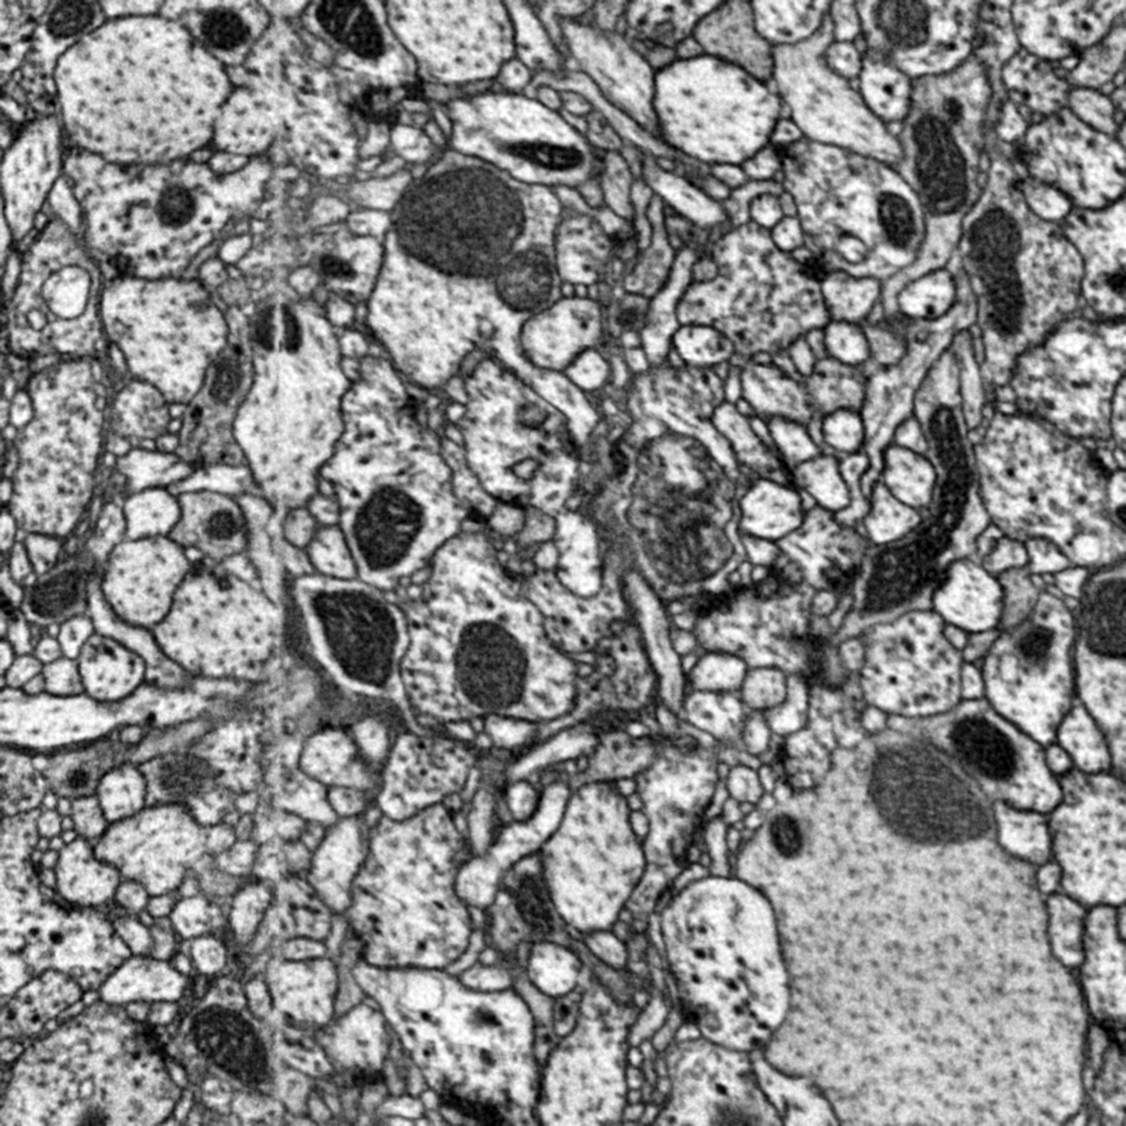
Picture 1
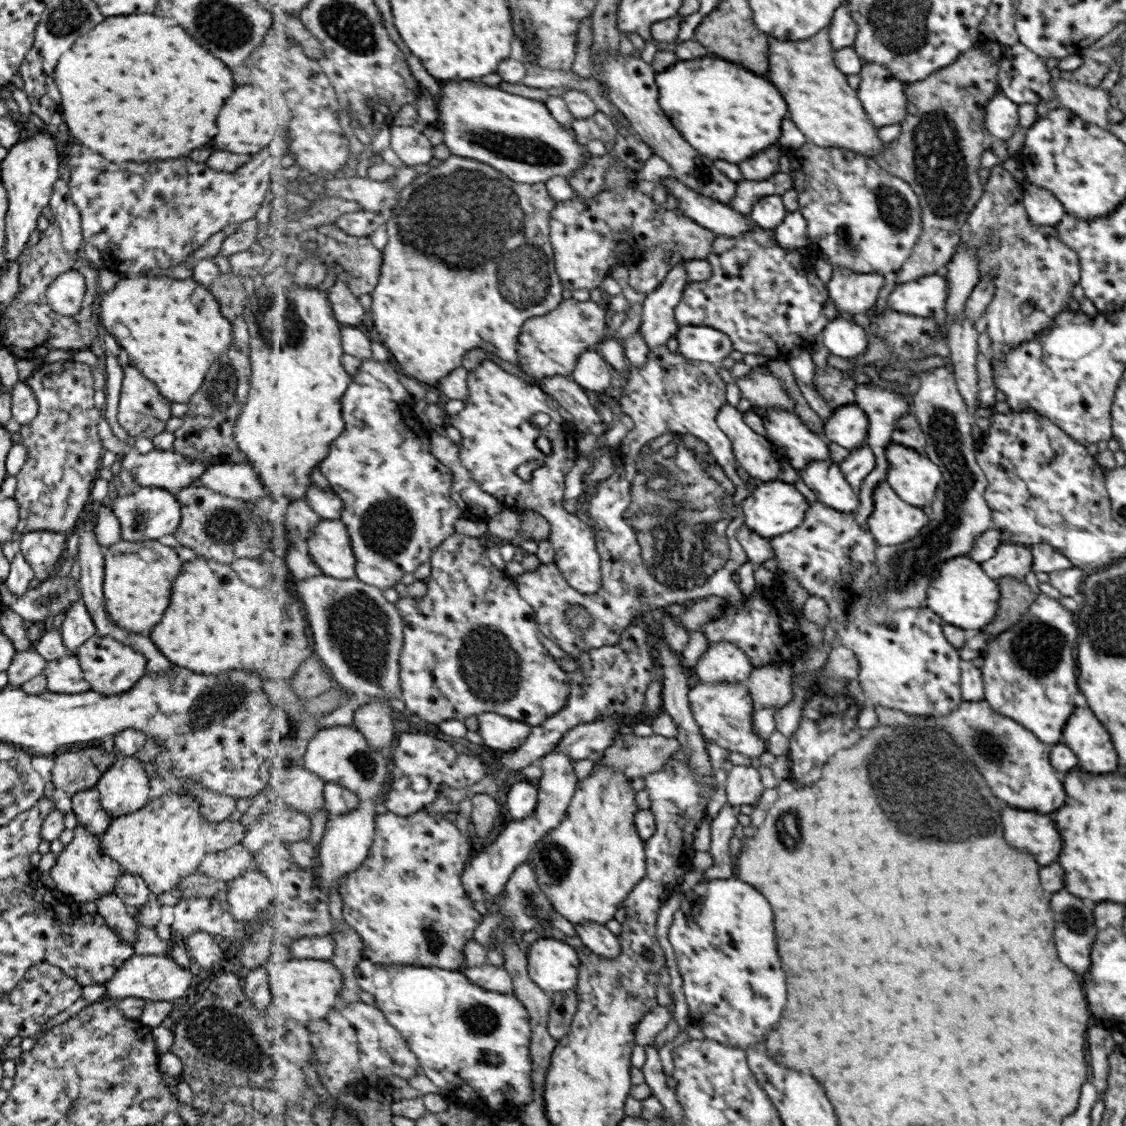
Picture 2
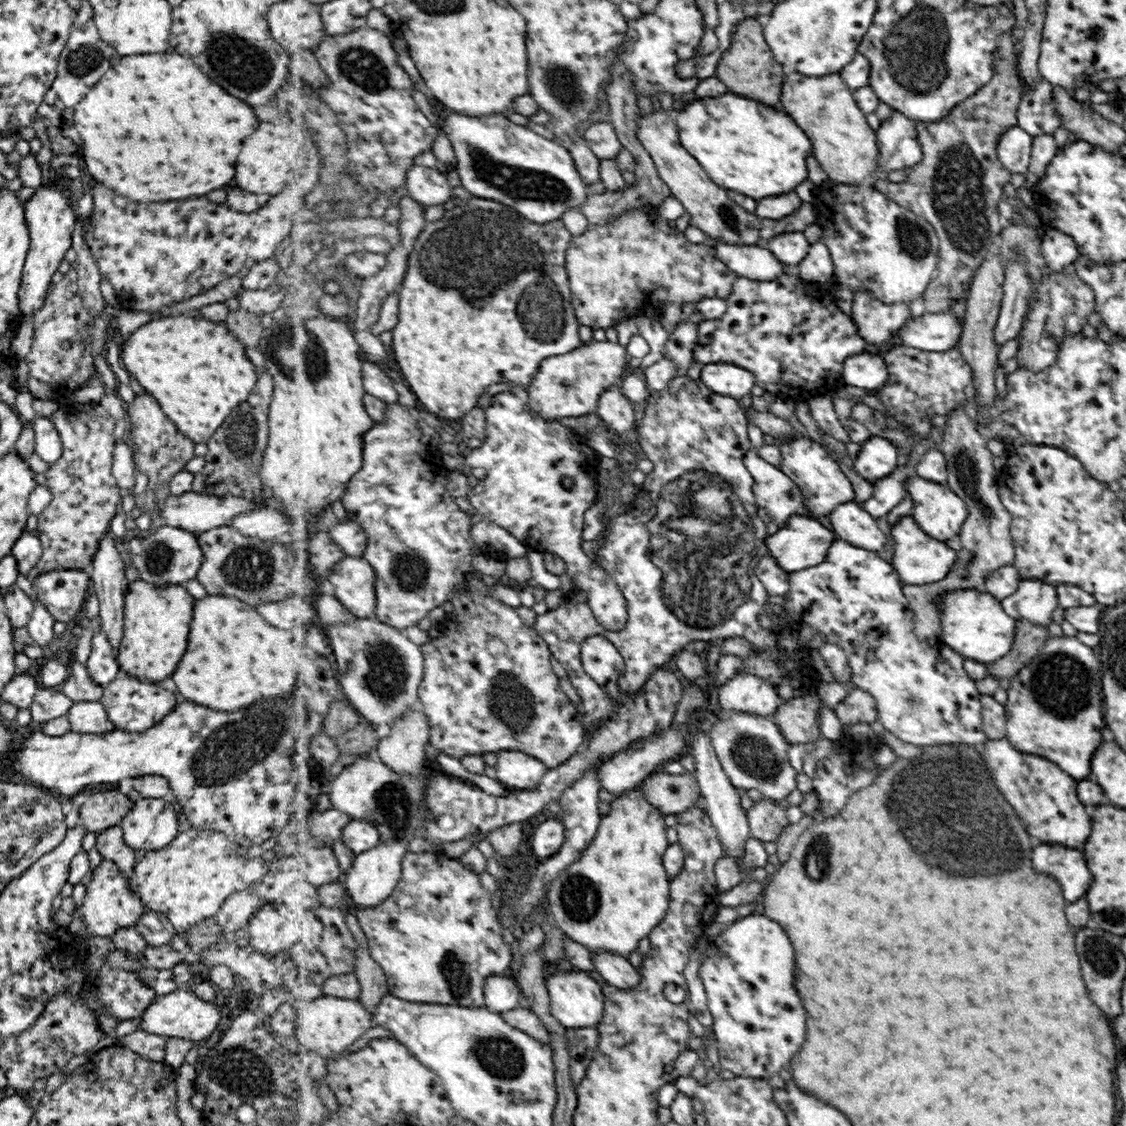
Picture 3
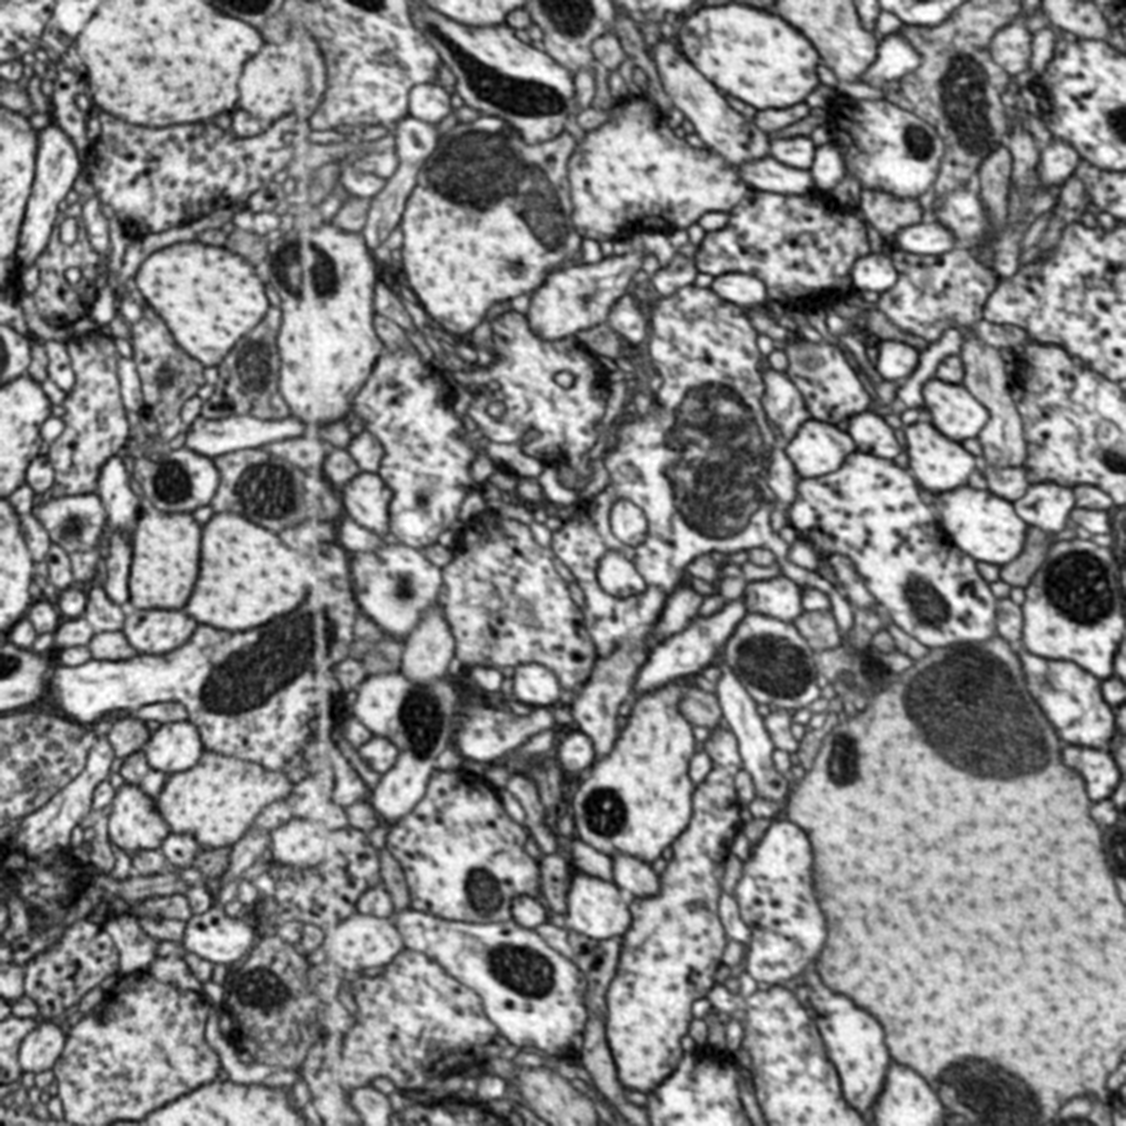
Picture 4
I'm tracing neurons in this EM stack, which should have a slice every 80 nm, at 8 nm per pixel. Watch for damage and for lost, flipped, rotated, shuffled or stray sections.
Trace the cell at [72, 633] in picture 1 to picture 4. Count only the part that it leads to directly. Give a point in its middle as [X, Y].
[120, 548]

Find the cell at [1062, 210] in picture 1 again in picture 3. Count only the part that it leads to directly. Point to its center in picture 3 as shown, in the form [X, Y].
[1057, 250]

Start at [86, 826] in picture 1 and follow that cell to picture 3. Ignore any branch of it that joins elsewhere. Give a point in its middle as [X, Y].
[109, 844]

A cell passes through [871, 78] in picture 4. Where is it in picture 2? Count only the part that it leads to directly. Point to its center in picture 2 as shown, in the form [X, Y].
[885, 99]

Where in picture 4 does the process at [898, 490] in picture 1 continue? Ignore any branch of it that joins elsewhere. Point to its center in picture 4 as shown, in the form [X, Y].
[958, 415]

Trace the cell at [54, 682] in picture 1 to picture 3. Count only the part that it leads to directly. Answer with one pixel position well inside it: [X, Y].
[84, 718]

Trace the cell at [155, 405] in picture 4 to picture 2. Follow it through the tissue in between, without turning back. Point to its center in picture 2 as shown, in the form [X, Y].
[143, 410]

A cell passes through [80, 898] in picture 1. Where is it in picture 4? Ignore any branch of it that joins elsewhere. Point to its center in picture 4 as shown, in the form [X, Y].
[133, 823]

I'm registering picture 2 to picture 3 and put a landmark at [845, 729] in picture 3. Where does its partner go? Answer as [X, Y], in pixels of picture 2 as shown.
[822, 692]

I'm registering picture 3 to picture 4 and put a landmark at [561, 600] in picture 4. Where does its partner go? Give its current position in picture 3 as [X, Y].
[543, 686]

